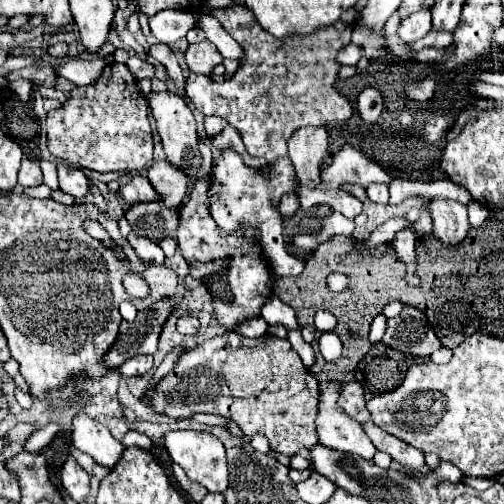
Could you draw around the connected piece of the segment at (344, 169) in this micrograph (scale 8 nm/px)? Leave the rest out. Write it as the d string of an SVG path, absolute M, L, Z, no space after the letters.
M343 146L333 156L331 166L321 174L323 186L329 186L329 172L333 172L333 178L341 178L341 182L353 182L363 188L373 182L381 182L387 186L391 184L391 176L353 146Z

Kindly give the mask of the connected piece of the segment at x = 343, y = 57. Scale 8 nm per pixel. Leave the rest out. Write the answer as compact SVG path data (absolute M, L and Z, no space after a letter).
M350 43L337 55L336 61L342 66L356 65L361 58L363 50L360 46Z

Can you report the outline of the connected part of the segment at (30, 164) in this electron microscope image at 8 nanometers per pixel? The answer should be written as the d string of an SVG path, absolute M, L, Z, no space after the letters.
M23 158L21 170L19 170L19 184L21 186L39 186L43 182L43 174L37 160Z

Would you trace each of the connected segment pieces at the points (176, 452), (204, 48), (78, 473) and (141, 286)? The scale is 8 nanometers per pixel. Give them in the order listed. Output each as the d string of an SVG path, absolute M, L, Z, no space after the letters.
M173 430L165 434L163 446L169 452L171 460L177 462L193 482L205 486L209 492L227 490L227 458L219 438L207 432L197 432L197 430Z
M203 40L197 44L191 44L187 54L185 54L187 66L193 74L203 74L203 76L213 76L213 68L223 62L221 52L215 48L213 42Z
M69 456L61 466L61 482L63 488L71 494L75 502L83 502L89 494L89 474L75 462L73 456Z
M128 272L123 279L123 285L127 288L127 292L135 298L145 298L149 294L149 288L143 278L133 272Z

